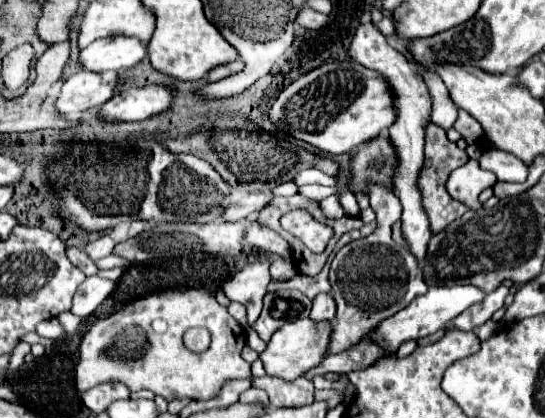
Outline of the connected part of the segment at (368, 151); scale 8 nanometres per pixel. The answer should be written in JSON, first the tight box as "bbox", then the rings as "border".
{"bbox":[348,135,398,195],"border":[[[378,135],[362,145],[358,145],[350,153],[350,185],[348,191],[362,191],[368,195],[368,185],[384,185],[388,189],[394,187],[392,179],[398,167],[398,155],[392,141],[384,135]]]}

